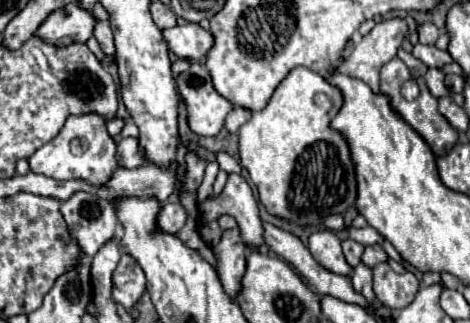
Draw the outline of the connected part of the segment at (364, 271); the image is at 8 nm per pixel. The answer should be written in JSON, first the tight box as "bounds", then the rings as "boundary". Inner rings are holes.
{"bounds":[351,262,379,306],"boundary":[[[363,262],[353,270],[351,274],[351,282],[353,282],[353,288],[357,292],[361,292],[367,300],[371,300],[375,306],[379,306],[379,302],[375,300],[375,294],[373,294],[373,288],[371,288],[371,278],[373,278],[373,272],[369,266],[365,266]]]}

